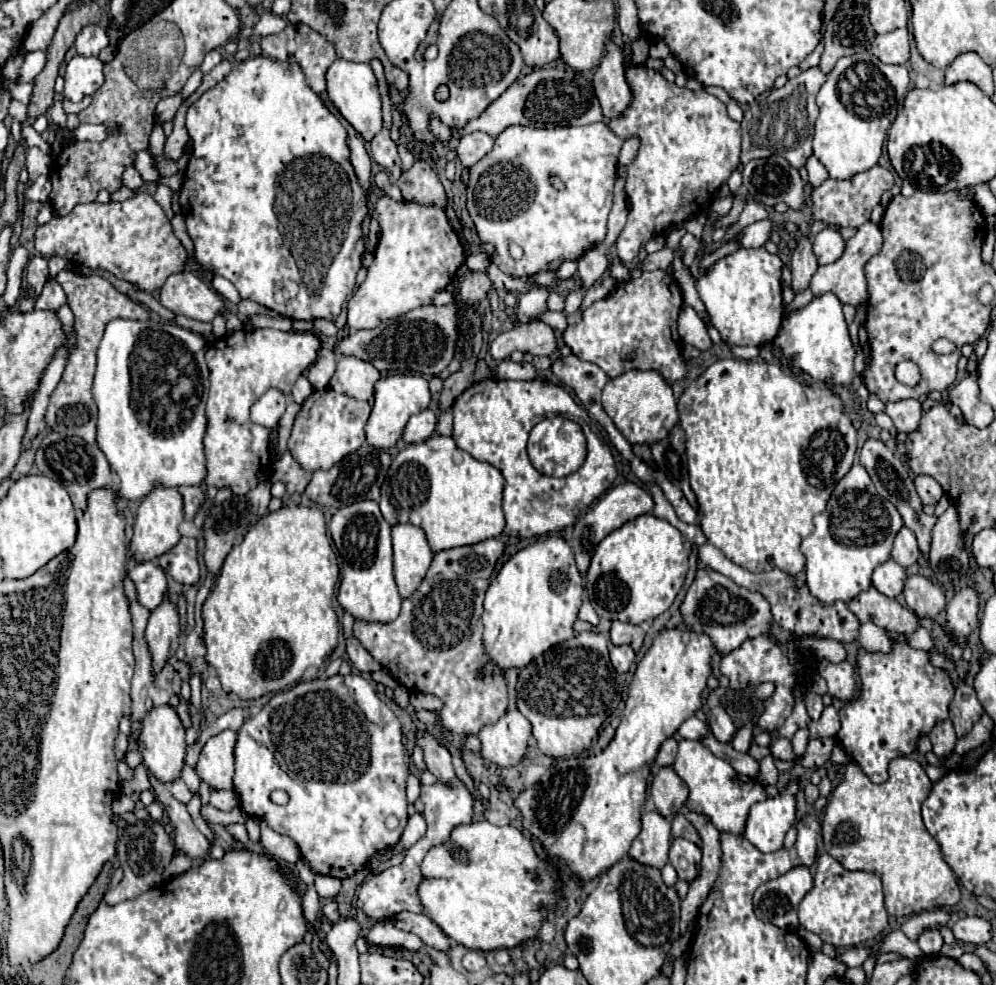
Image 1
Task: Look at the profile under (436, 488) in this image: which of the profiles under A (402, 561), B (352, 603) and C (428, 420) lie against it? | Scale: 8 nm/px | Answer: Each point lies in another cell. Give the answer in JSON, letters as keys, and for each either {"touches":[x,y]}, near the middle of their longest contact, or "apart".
{"A":{"touches":[421,529]},"B":{"touches":[383,516]},"C":{"touches":[420,441]}}

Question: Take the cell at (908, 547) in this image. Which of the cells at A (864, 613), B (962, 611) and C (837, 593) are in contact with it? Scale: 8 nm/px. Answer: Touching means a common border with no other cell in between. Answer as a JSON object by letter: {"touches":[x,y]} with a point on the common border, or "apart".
{"A":"apart","B":"apart","C":{"touches":[893,542]}}

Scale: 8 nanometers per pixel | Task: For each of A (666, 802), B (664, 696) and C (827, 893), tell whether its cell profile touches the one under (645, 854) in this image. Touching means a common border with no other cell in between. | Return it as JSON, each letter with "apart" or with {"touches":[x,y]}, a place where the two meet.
{"A":{"touches":[661,814]},"B":{"touches":[638,831]},"C":"apart"}

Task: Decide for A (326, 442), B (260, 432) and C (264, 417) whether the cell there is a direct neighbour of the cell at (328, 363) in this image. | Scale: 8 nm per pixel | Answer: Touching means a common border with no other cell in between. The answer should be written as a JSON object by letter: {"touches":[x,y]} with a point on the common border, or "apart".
{"A":{"touches":[321,389]},"B":{"touches":[313,362]},"C":"apart"}

